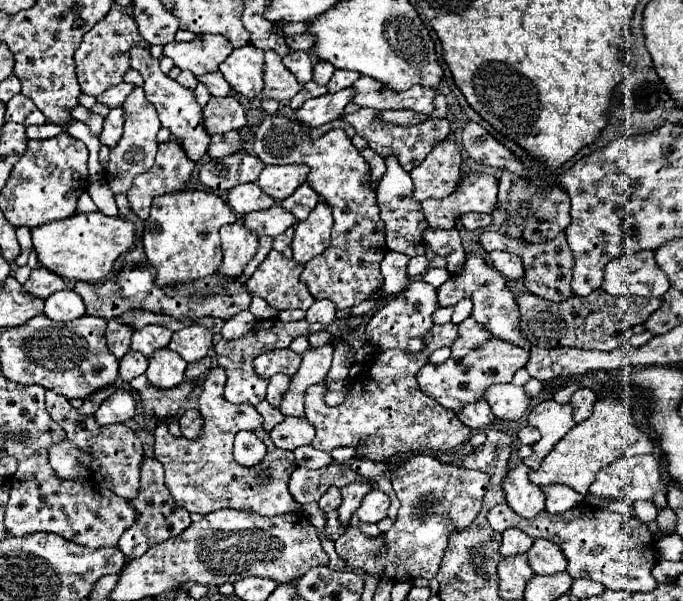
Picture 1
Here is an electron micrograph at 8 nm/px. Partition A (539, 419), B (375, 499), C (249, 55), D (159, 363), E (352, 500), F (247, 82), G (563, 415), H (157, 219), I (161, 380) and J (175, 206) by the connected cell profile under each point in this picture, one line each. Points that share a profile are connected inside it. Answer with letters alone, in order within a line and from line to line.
A G
B
C F
D I
E
H J

